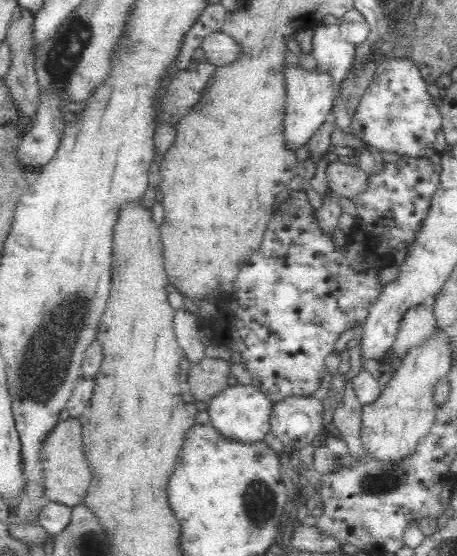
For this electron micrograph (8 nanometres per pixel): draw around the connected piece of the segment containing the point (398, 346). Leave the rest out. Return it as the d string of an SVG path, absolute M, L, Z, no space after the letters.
M422 304L410 307L398 325L398 335L393 343L392 353L388 355L388 361L381 363L381 373L389 369L389 363L394 357L404 357L408 349L420 345L420 341L424 341L424 337L428 337L436 329L436 325L432 310Z

